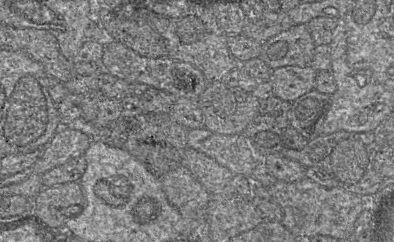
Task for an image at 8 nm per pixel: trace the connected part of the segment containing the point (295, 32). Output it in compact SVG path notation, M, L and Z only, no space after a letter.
M294 24L262 44L260 58L273 70L288 65L311 65L315 43L307 24Z

